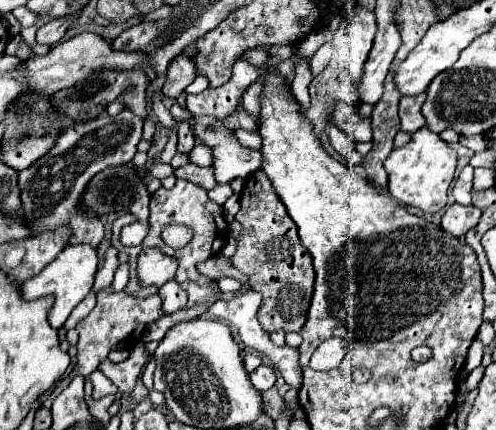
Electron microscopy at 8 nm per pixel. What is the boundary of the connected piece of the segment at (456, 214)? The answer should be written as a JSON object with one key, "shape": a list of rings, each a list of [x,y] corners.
{"shape":[[[454,203],[448,207],[448,211],[442,217],[442,229],[448,231],[450,235],[464,235],[468,233],[480,219],[480,209],[474,205],[458,205]]]}

